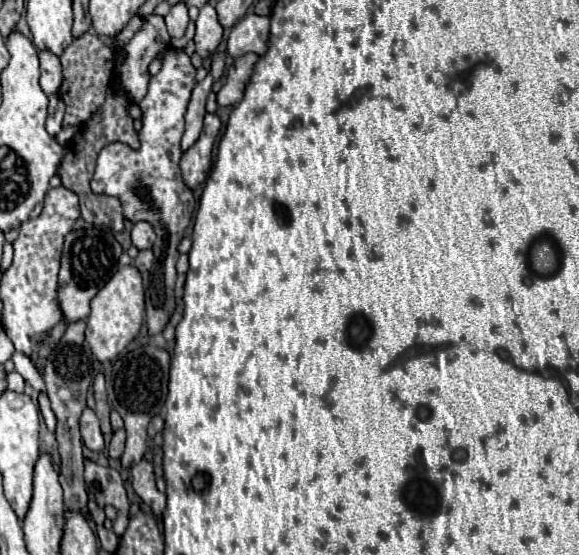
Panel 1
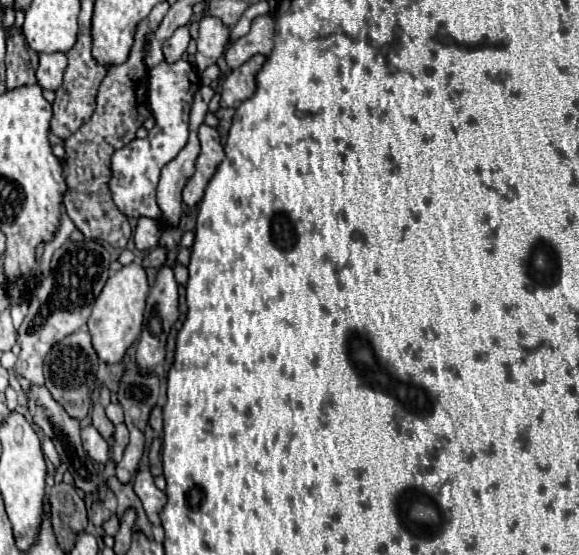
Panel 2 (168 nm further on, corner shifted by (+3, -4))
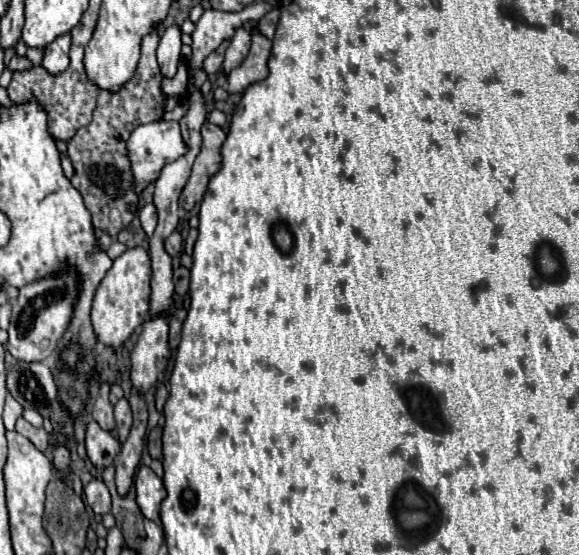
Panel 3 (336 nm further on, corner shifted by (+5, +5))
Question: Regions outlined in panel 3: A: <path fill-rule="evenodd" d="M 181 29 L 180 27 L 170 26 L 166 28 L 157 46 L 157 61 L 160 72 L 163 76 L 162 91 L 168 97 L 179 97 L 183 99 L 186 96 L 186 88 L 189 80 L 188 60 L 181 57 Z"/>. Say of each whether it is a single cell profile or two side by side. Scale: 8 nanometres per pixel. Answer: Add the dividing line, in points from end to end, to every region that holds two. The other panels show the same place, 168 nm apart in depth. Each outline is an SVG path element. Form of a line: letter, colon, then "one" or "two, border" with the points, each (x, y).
A: two, border (183, 59), (172, 77), (163, 78)

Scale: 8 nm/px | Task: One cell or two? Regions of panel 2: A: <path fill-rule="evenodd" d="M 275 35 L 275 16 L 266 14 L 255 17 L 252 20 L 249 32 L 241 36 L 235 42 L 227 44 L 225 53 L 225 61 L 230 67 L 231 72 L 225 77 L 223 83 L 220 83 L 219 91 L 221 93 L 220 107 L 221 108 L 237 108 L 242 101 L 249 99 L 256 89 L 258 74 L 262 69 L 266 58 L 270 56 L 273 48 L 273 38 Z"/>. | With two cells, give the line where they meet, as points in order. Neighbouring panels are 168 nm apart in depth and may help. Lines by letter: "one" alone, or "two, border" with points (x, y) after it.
A: two, border (266, 57), (263, 54), (253, 54), (231, 70)

